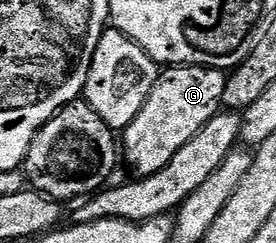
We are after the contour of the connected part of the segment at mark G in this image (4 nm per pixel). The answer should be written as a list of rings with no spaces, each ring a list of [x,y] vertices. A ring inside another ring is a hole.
[[[177,65],[165,68],[159,74],[142,111],[138,111],[138,115],[134,115],[134,123],[122,131],[122,157],[128,160],[136,177],[149,177],[166,167],[170,159],[174,159],[174,155],[178,155],[178,151],[182,151],[182,147],[186,147],[186,143],[190,143],[190,139],[194,139],[194,135],[198,135],[198,131],[202,131],[202,127],[221,112],[227,82],[225,70],[210,69],[206,65]]]

